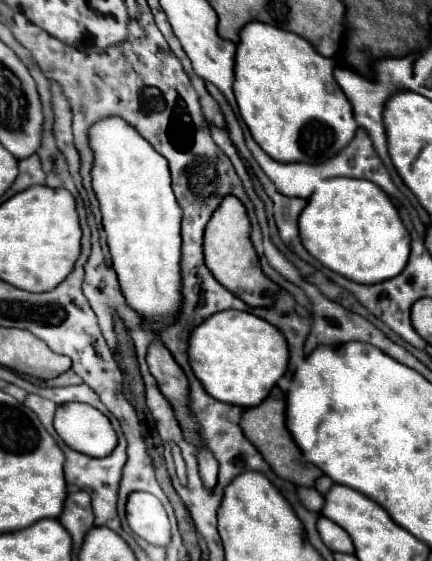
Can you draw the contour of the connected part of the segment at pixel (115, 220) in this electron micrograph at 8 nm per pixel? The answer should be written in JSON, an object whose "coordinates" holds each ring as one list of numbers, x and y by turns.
{"coordinates":[[105,118,101,122,97,122,91,130,89,130,89,136,91,136,91,146,93,146,93,152,95,152,95,164,93,164,93,170,91,170,91,176,93,176,93,190,99,198,99,204,101,204,101,214,103,214,103,228,107,232,107,244,109,244,109,250,111,250,111,256,113,256,113,268,119,276,119,284,121,284,121,292,127,300,127,304,141,316,143,320,143,326,153,330,153,332,161,332,163,328,167,328,167,324,171,324,171,320,175,320,175,312,179,312,179,304,183,304,183,296,179,296,181,292,181,284,179,284,179,260,181,260,181,214,183,210,179,208,177,200,175,200,175,194,171,190,171,174,169,174,169,164,167,160,155,152,151,148,151,144,147,140,143,140,137,130,133,126,129,126,125,120,121,118]]}

